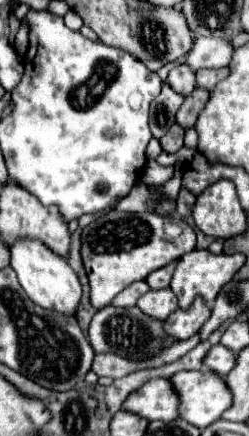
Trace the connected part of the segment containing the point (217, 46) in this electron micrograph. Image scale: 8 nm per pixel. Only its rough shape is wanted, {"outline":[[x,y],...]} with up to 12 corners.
{"outline":[[196,38],[186,58],[194,72],[224,68],[232,58],[230,42]]}

